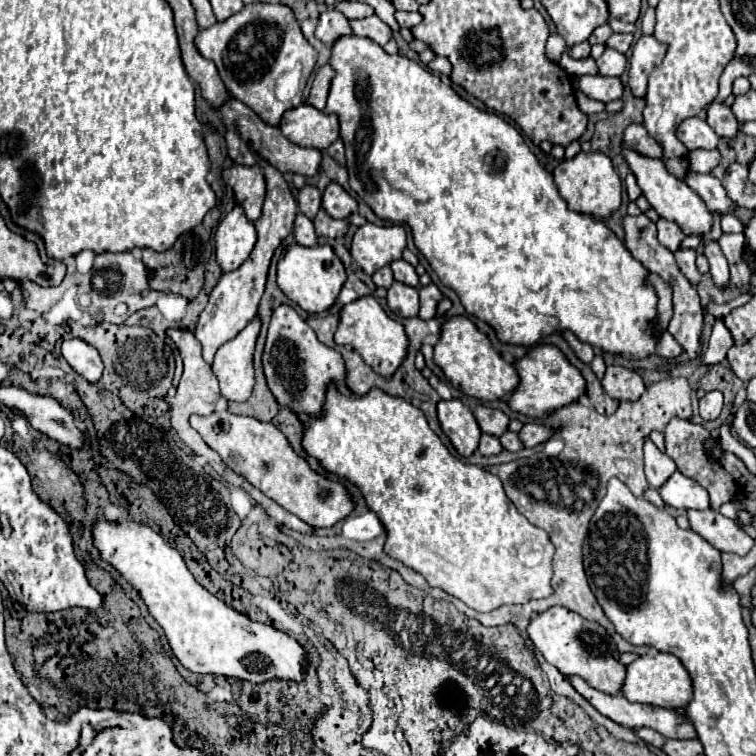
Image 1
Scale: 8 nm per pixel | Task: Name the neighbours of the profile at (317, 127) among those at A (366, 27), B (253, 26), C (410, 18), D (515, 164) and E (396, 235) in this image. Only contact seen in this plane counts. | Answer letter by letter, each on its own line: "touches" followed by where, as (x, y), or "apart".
A: apart
B: touches (289, 109)
C: apart
D: touches (338, 120)
E: apart

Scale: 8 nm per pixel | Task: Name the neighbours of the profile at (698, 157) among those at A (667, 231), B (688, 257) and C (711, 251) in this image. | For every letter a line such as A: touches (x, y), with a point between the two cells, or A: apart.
A: apart
B: apart
C: apart

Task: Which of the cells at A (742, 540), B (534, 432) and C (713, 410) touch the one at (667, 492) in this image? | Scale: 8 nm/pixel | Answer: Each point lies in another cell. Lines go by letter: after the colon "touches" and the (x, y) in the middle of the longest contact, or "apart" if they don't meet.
A: touches (698, 509)
B: apart
C: apart

